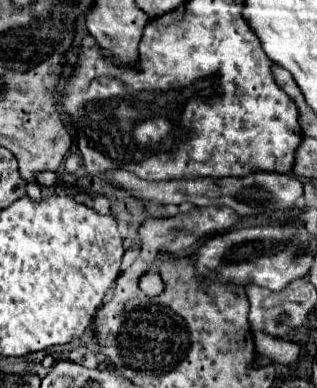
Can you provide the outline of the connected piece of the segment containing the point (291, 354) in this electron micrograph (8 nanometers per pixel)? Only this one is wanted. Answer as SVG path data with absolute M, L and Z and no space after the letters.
M255 332L255 346L257 346L259 356L265 356L267 360L283 364L283 366L295 364L299 358L299 352L301 352L299 344L281 340L281 338L273 338L263 332Z

